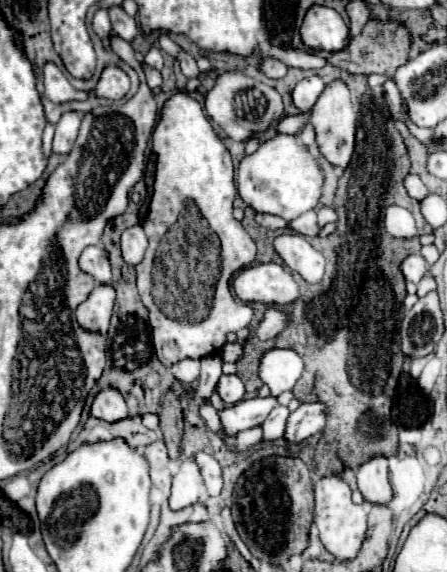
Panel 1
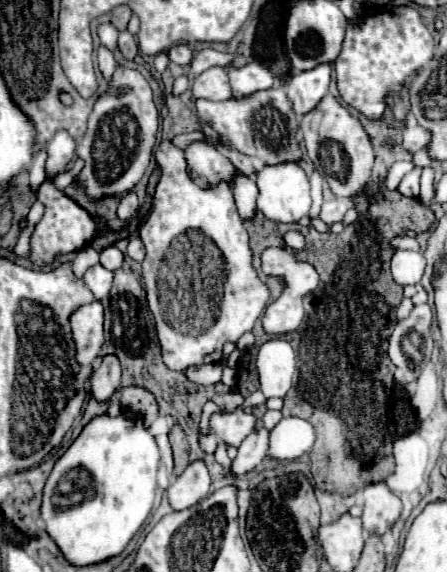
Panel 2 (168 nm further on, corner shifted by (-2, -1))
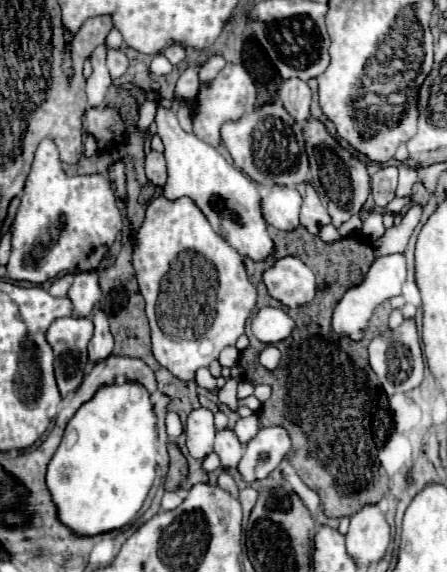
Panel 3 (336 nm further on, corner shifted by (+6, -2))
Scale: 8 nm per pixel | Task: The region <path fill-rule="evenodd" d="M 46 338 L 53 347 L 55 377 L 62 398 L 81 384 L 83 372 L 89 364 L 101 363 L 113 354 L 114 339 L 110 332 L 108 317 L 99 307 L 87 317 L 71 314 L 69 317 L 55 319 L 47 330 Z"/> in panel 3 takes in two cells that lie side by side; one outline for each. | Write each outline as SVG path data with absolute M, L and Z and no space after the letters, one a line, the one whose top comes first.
M96 307L91 314L94 323L94 335L88 344L88 362L97 364L110 358L113 354L114 339L110 332L108 317L103 310Z
M71 314L69 317L55 319L47 330L46 338L54 352L55 377L62 398L81 384L84 370L89 366L88 344L94 335L92 316L79 317Z

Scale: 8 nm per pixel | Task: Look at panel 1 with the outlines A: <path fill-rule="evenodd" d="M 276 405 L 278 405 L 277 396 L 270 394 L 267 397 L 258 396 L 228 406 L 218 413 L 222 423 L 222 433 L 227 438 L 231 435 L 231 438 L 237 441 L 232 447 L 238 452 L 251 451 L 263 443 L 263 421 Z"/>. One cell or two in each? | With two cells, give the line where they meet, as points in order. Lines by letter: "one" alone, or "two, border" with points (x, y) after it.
A: two, border (261, 424), (244, 428), (233, 437)

